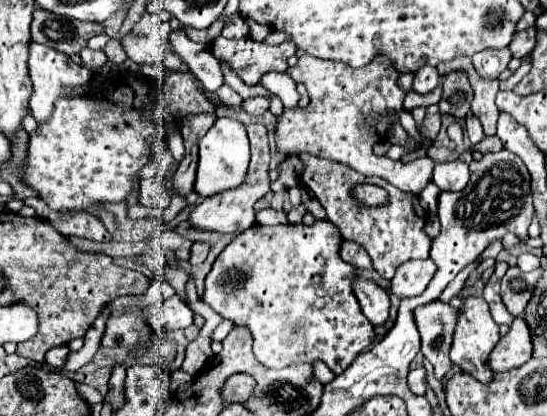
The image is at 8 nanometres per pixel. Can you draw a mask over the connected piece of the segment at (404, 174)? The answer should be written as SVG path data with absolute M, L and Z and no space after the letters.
M303 54L297 64L287 70L287 74L295 82L307 86L311 104L307 108L285 110L285 114L277 118L275 138L277 148L283 154L291 156L305 152L327 160L337 160L365 176L385 178L403 192L421 194L433 172L431 158L425 156L401 164L400 160L373 154L373 144L385 138L391 124L399 122L399 112L403 110L405 98L405 92L397 86L399 72L389 60L385 60L385 56L377 56L363 68L351 68L347 64Z

